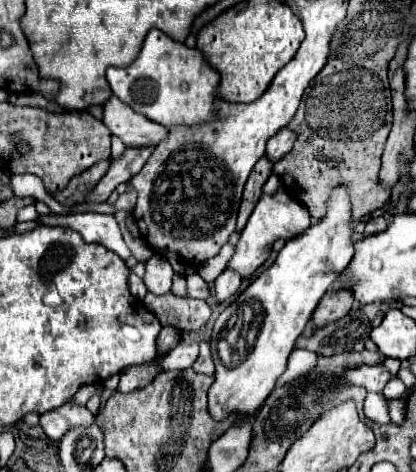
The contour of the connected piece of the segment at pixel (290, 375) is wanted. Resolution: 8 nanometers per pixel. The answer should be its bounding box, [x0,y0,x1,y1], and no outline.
[276,349,318,387]

